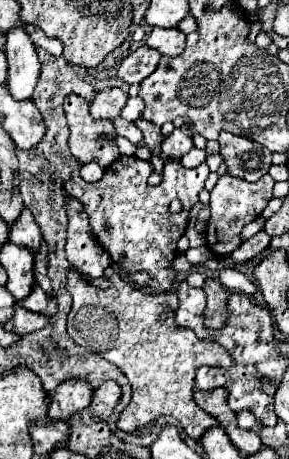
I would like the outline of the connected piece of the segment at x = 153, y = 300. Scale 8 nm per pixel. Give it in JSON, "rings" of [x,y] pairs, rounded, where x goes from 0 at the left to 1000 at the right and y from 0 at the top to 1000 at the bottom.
{"rings":[[[260,588],[232,597],[232,636],[253,645],[253,671],[232,697],[239,732],[273,754],[349,771],[363,784],[412,797],[460,841],[460,867],[405,919],[412,937],[460,941],[550,906],[599,906],[626,919],[647,950],[696,959],[696,946],[709,946],[716,932],[758,928],[758,919],[702,898],[668,871],[675,810],[689,797],[799,802],[813,797],[813,784],[772,754],[696,741],[668,719],[606,706],[606,675],[619,667],[612,641],[495,641],[460,614],[426,610],[419,601],[398,601],[384,623],[356,632],[308,619]]]}

